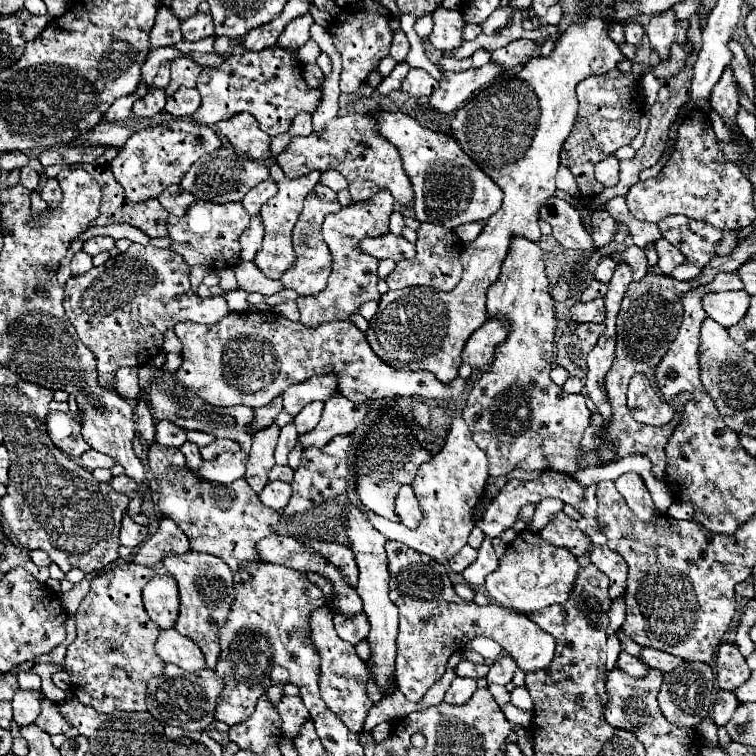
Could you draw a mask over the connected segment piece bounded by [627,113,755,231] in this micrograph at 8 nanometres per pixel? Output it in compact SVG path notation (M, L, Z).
M691 113L683 119L677 131L677 145L667 165L657 177L633 185L627 193L627 205L641 221L657 223L667 215L681 213L689 219L711 223L721 231L743 229L755 219L753 187L737 165L723 159L705 113Z

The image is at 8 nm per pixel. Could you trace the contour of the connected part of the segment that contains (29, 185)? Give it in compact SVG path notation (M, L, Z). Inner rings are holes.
M25 167L21 169L21 185L29 191L35 191L37 189L37 181L39 181L39 175L31 169L31 167Z

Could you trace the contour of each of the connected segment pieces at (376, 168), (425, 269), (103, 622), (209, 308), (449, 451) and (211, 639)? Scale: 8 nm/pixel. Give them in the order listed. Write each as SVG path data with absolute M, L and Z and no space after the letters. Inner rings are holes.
M351 113L337 117L329 121L327 127L319 133L313 131L309 137L295 137L287 147L287 151L277 155L275 161L289 179L307 175L309 171L314 170L339 171L349 183L349 193L353 197L353 203L371 199L381 189L389 189L399 203L409 203L413 201L413 187L401 165L399 151L389 141L385 141L375 127L377 125L371 115L365 117L363 113Z
M421 223L417 229L417 255L413 259L399 261L395 271L387 277L389 289L405 289L405 287L415 287L415 285L429 285L441 291L451 291L459 281L463 267L459 263L459 239L453 231L447 231L441 225L433 223Z
M119 563L111 571L95 575L91 579L91 591L79 605L75 613L77 623L77 639L67 647L65 671L69 673L73 685L73 695L83 703L93 707L97 713L113 713L113 711L147 711L145 689L151 677L157 677L163 671L163 661L155 653L155 641L159 635L159 627L147 617L141 589L153 579L157 573L153 567L139 563Z
M131 245L129 251L119 253L117 257L109 259L107 263L89 269L89 273L71 277L65 283L65 297L63 307L65 315L77 329L79 339L91 349L91 353L97 359L99 369L99 381L101 385L113 385L113 373L119 367L135 367L145 365L151 361L157 353L163 351L163 333L171 329L179 321L195 321L213 325L221 321L221 317L229 315L229 305L223 295L213 295L207 299L201 299L191 291L189 285L189 265L185 265L185 259L177 253L171 253L171 249L155 249L153 245Z
M455 419L445 439L443 449L419 467L411 483L415 497L419 501L419 507L423 511L423 519L419 527L411 531L401 523L392 522L373 512L367 513L367 517L387 540L401 541L407 547L433 557L435 561L449 561L463 545L467 545L467 537L473 529L471 513L473 513L475 503L483 497L489 477L488 463L487 455L473 441L467 423L463 419Z
M189 551L183 555L169 553L163 561L163 567L177 579L179 595L181 595L181 611L175 629L189 637L205 655L205 663L209 669L215 669L219 657L219 627L225 623L233 603L233 571L219 557Z

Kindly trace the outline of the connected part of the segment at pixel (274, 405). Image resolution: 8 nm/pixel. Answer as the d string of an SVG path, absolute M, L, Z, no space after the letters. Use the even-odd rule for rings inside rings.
M281 397L273 399L273 401L271 401L269 405L265 405L265 407L253 409L253 413L255 413L253 431L259 431L259 429L263 429L263 427L269 427L281 411L283 411L283 407L281 407Z

